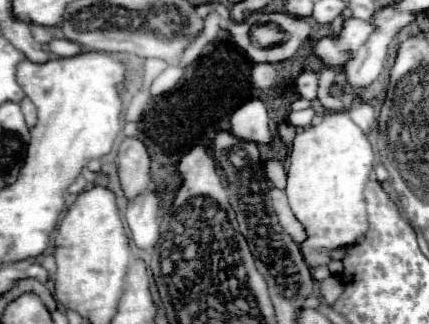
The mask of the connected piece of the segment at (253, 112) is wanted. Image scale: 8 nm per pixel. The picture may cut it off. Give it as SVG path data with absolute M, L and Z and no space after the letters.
M251 99L245 105L241 105L231 115L231 131L245 141L269 145L273 141L273 133L269 129L269 113L263 101Z

